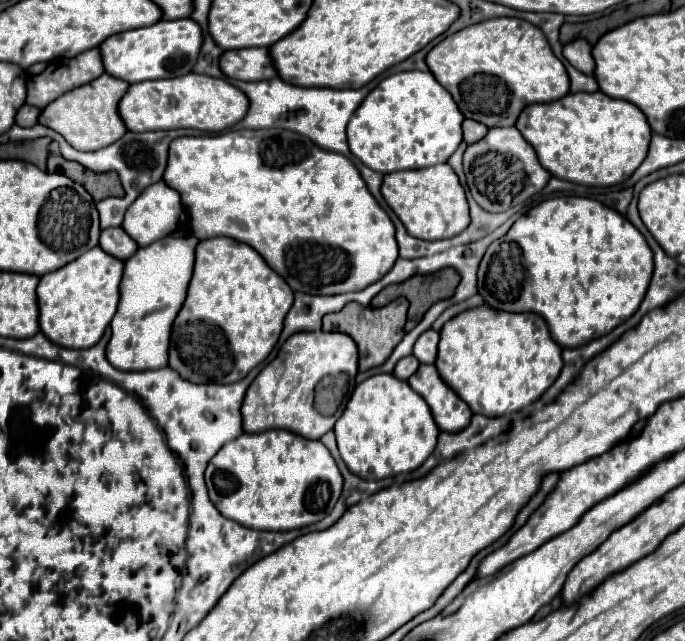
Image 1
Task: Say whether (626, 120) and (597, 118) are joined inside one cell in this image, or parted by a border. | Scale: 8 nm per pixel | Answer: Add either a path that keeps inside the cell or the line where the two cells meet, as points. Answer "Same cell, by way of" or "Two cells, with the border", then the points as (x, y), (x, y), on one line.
Same cell, by way of (612, 122)

